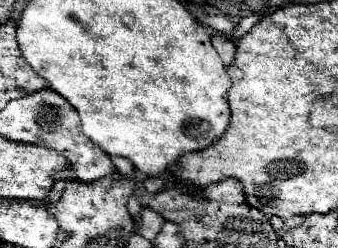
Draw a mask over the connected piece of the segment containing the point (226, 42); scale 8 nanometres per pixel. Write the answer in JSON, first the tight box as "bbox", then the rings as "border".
{"bbox":[212,35,236,67],"border":[[[214,35],[214,37],[212,37],[212,45],[214,45],[214,49],[218,51],[222,63],[228,67],[228,65],[234,61],[236,45],[234,45],[228,37],[222,37],[222,35]]]}

